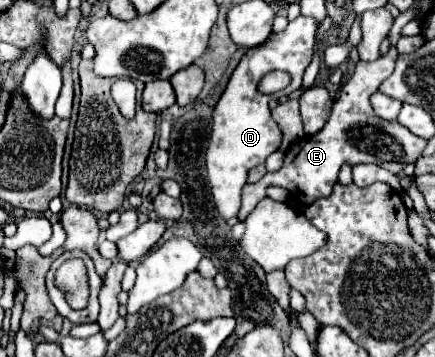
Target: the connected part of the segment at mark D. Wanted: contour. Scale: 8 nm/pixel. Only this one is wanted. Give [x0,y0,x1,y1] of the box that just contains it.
[205,16,317,220]

